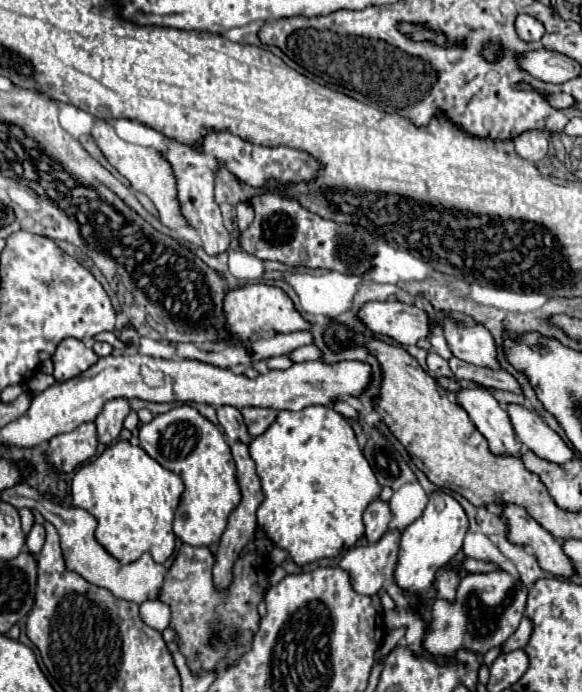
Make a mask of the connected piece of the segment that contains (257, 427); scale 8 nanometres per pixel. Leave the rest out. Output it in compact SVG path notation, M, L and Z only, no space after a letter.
M244 407L242 409L242 417L244 417L250 437L262 435L270 427L270 423L276 419L276 415L278 415L276 409L260 409L260 407Z

